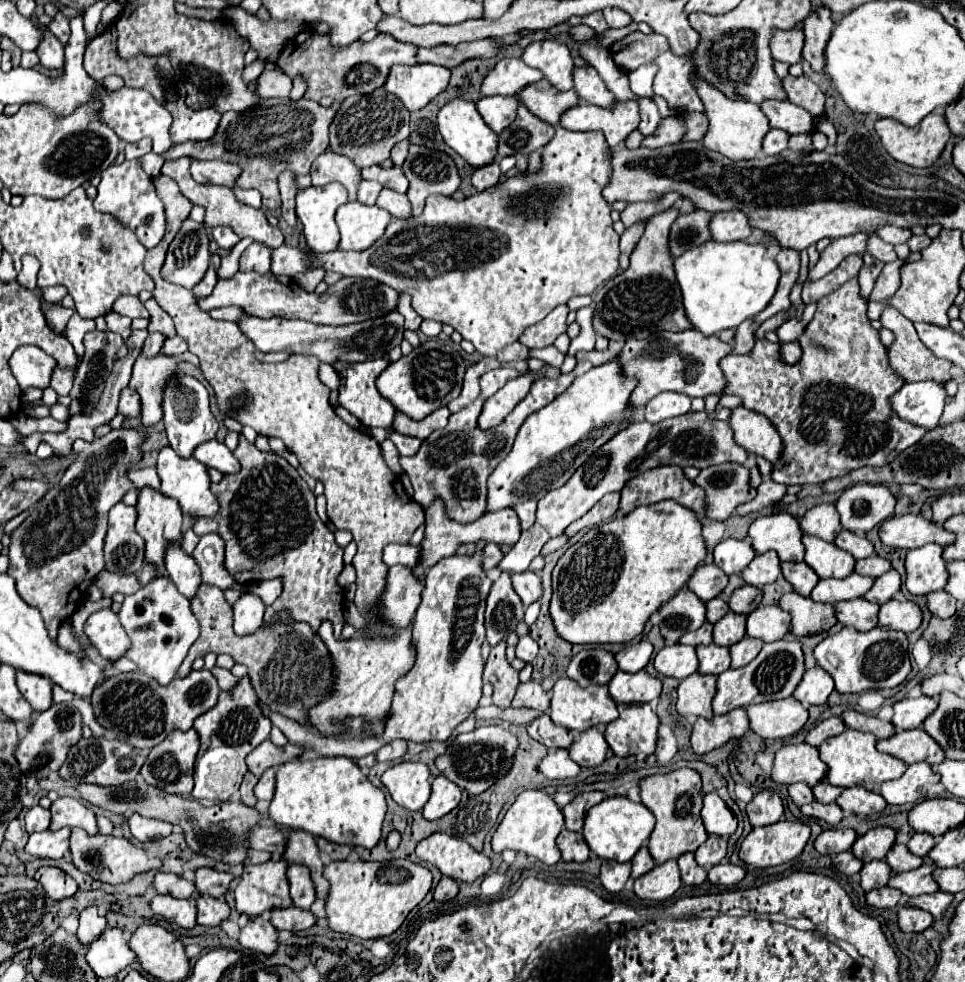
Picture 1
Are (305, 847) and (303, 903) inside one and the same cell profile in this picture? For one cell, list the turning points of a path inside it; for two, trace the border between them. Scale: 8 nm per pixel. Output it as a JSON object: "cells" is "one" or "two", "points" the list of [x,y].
{"cells":"two","points":[[289,863],[299,863],[300,865],[305,865],[306,867],[308,867],[311,873],[311,878],[315,883],[317,896]]}

